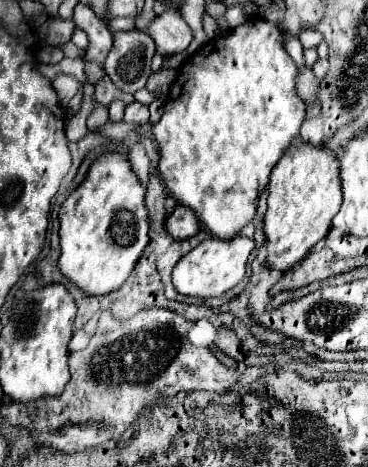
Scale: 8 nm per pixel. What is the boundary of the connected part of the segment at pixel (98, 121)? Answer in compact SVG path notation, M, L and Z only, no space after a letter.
M96 103L96 109L90 113L90 117L88 117L88 121L86 121L88 131L96 131L96 129L104 127L106 121L108 121L108 109Z

